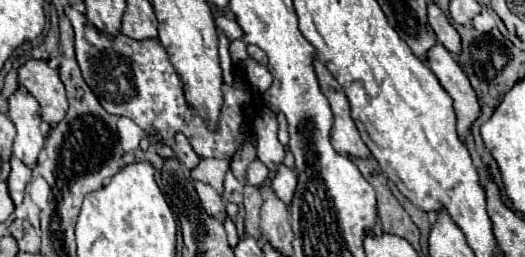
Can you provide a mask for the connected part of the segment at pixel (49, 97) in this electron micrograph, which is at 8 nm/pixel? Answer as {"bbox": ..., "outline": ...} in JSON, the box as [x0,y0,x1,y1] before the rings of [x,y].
{"bbox":[19,60,67,124],"outline":[[[27,60],[19,68],[19,84],[37,98],[41,118],[47,124],[61,122],[67,112],[67,96],[57,70],[53,70],[45,60]]]}

